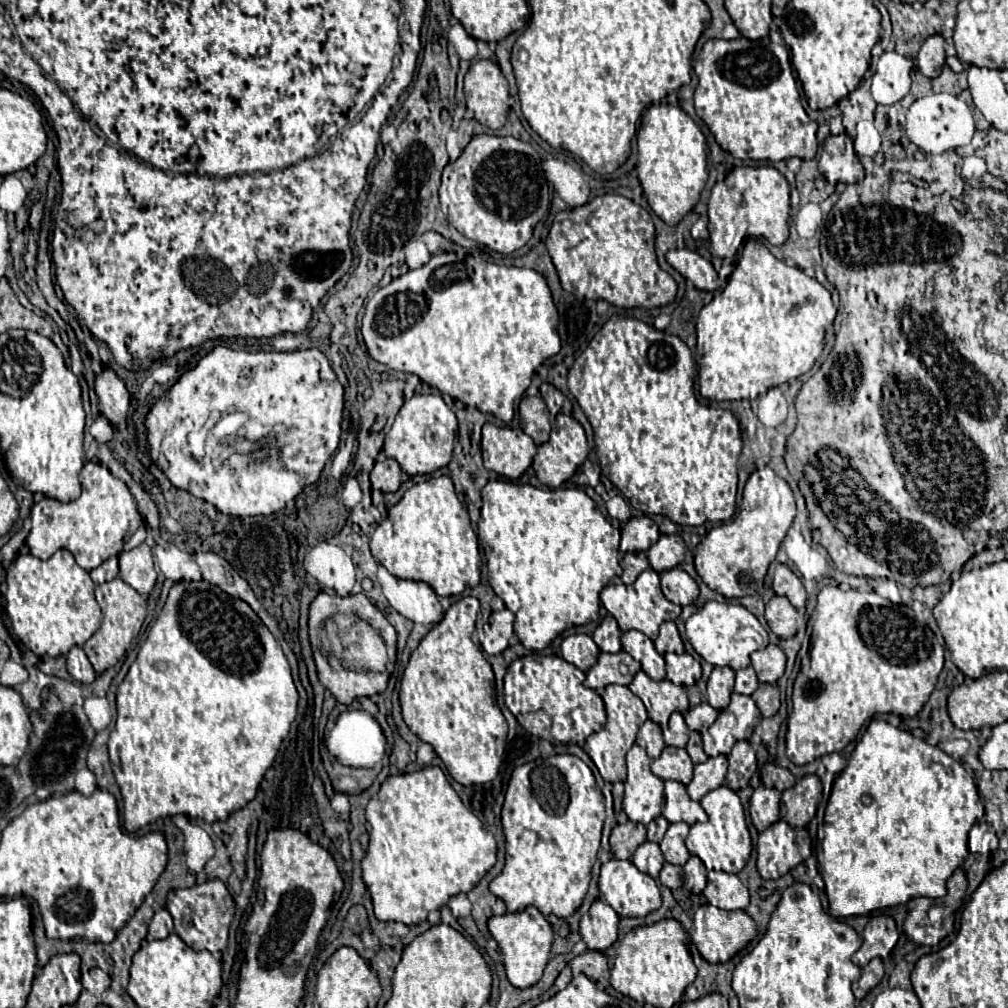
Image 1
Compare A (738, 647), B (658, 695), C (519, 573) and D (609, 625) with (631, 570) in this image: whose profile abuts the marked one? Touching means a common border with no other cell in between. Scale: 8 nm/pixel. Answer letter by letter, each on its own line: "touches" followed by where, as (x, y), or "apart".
A: apart
B: apart
C: touches (620, 566)
D: apart

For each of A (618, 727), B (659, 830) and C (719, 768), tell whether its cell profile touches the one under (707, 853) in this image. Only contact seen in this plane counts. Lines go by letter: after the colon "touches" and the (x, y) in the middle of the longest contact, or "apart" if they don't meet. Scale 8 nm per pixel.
A: apart
B: apart
C: touches (711, 790)

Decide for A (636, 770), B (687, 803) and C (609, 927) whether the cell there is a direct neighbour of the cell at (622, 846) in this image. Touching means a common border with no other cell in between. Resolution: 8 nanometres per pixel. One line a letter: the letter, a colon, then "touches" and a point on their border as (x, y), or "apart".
A: touches (635, 822)
B: apart
C: apart

